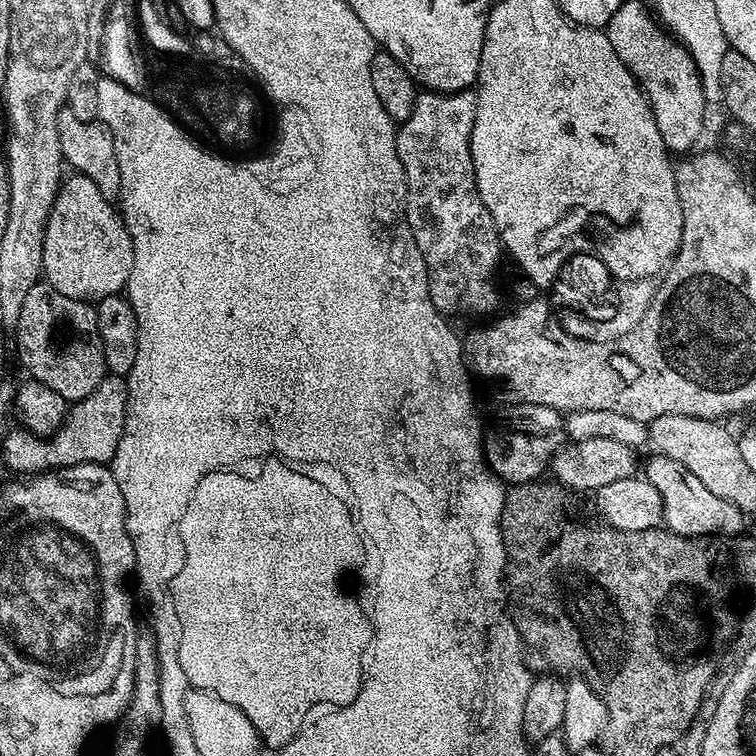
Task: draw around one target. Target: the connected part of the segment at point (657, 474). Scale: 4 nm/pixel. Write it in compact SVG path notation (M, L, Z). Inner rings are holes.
M652 454L648 465L645 468L643 465L642 475L650 482L650 486L654 486L654 490L658 490L658 494L662 494L663 523L669 532L679 536L713 538L712 536L718 535L719 532L724 536L735 537L745 531L746 514L738 506L734 506L734 502L726 502L726 498L710 494L710 490L702 486L702 481L695 474L690 474L686 466L682 466L682 462L674 462L674 458Z

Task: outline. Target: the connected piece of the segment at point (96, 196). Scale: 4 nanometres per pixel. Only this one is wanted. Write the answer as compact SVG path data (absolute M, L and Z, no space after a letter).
M72 174L69 180L67 177L61 183L44 231L43 279L68 298L98 302L127 289L133 266L132 235L113 201L102 198L90 178L79 174Z

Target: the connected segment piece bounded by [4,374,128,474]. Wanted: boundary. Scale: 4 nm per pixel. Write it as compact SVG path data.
M108 374L99 386L88 396L73 403L64 413L60 429L47 438L35 436L33 432L15 430L4 440L4 464L12 472L28 472L39 474L54 468L69 468L75 464L81 466L111 465L114 454L118 450L118 442L122 438L124 419L128 409L128 381L123 376Z

